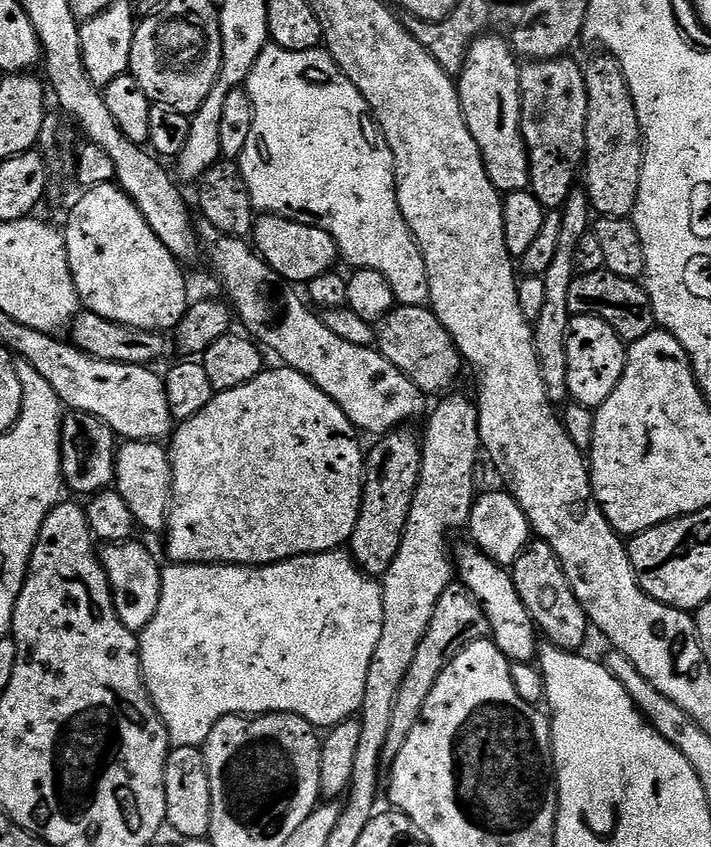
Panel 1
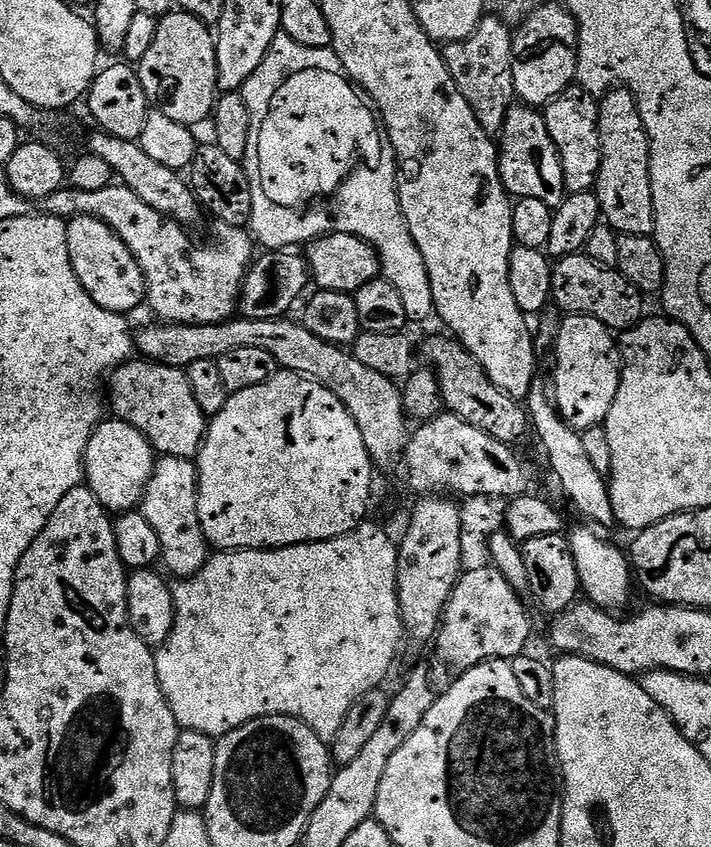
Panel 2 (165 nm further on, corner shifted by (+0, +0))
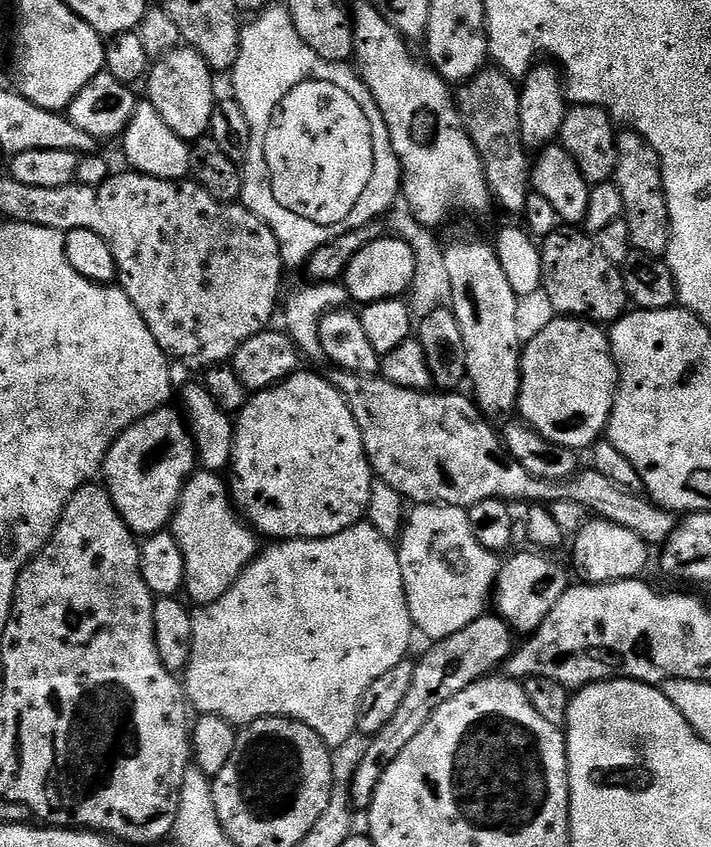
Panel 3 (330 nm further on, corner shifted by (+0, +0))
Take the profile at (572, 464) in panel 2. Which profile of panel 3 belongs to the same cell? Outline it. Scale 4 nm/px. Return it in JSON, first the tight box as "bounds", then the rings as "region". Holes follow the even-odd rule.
{"bounds":[572,518,650,584],"region":[[[599,518],[589,519],[575,534],[572,544],[572,564],[581,581],[586,584],[609,584],[634,580],[645,575],[644,567],[648,564],[650,545],[634,530],[626,530],[609,520]]]}

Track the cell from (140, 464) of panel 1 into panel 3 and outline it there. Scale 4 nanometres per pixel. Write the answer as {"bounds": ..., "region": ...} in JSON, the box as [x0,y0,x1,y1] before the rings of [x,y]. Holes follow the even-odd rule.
{"bounds":[170,472,258,606],"region":[[[218,472],[192,473],[184,484],[170,531],[178,546],[182,546],[182,558],[186,558],[183,591],[186,596],[188,592],[187,599],[196,606],[218,602],[258,555],[257,533],[242,519],[225,477]]]}

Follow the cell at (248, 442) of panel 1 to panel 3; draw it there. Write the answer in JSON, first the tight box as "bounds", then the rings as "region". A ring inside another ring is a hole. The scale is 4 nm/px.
{"bounds":[230,370,374,541],"region":[[[297,370],[282,384],[275,384],[273,388],[266,388],[263,392],[255,393],[245,404],[244,409],[235,417],[234,450],[232,451],[232,463],[230,473],[230,491],[233,501],[243,519],[261,537],[269,536],[269,541],[282,540],[324,540],[327,536],[342,534],[350,526],[361,523],[368,515],[370,506],[371,486],[374,479],[372,464],[368,461],[368,455],[364,449],[364,435],[360,429],[360,423],[354,418],[346,398],[334,387],[331,379],[319,376],[316,372],[304,372]]]}

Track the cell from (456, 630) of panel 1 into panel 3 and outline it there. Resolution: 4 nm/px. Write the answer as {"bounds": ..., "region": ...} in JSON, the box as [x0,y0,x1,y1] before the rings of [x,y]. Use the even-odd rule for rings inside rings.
{"bounds":[494,550,570,638],"region":[[[528,550],[532,552],[520,552],[517,556],[509,555],[507,559],[508,561],[504,560],[503,563],[499,565],[499,572],[497,574],[495,587],[494,587],[494,604],[496,600],[496,608],[494,608],[495,615],[499,616],[500,619],[506,621],[509,626],[511,626],[513,633],[519,634],[521,632],[521,637],[527,638],[532,635],[532,633],[538,630],[538,626],[542,626],[542,622],[546,622],[546,614],[550,614],[550,610],[554,610],[554,606],[558,603],[558,598],[562,598],[562,594],[566,591],[566,589],[570,586],[570,579],[568,580],[568,572],[569,569],[566,567],[564,569],[564,564],[560,560],[555,560],[555,555],[552,554],[545,554],[543,551],[540,550]]]}

